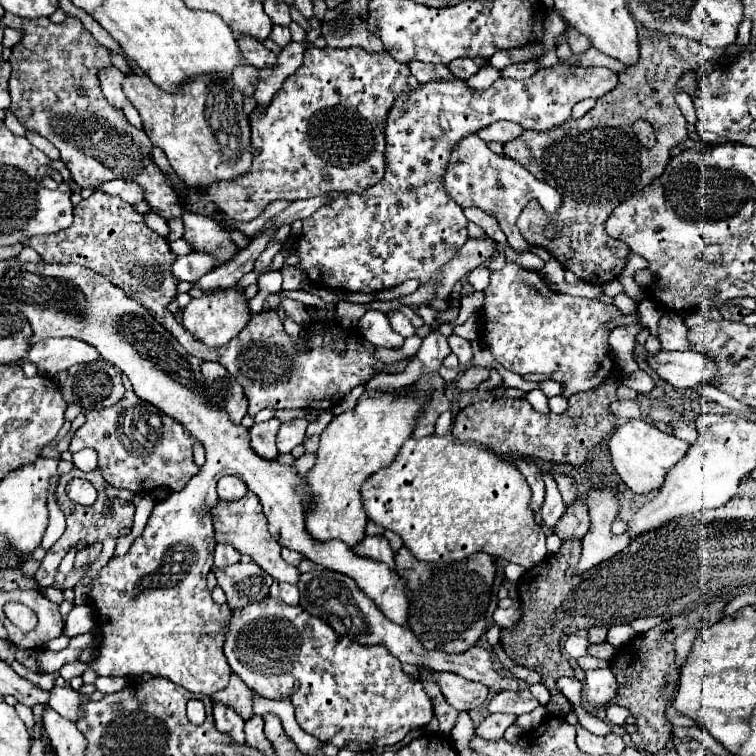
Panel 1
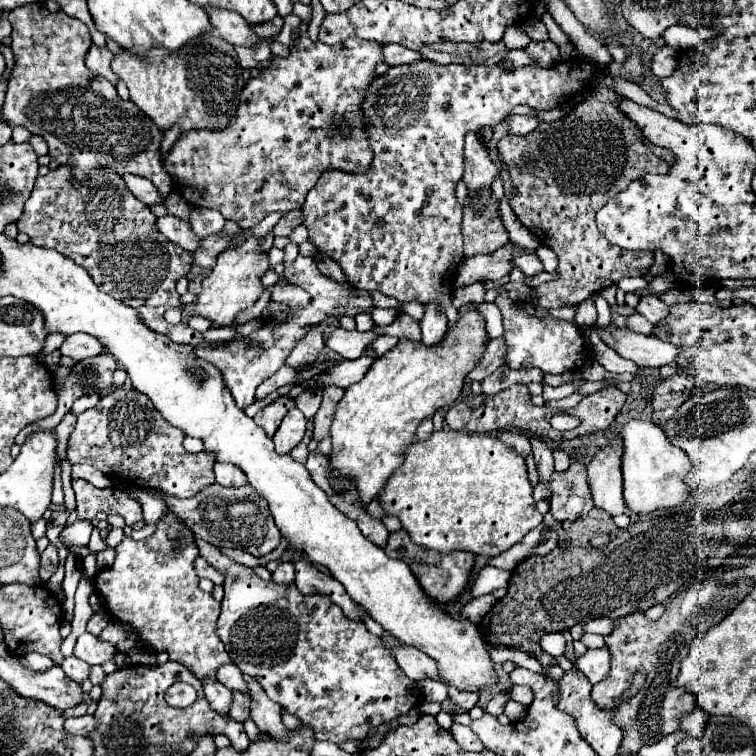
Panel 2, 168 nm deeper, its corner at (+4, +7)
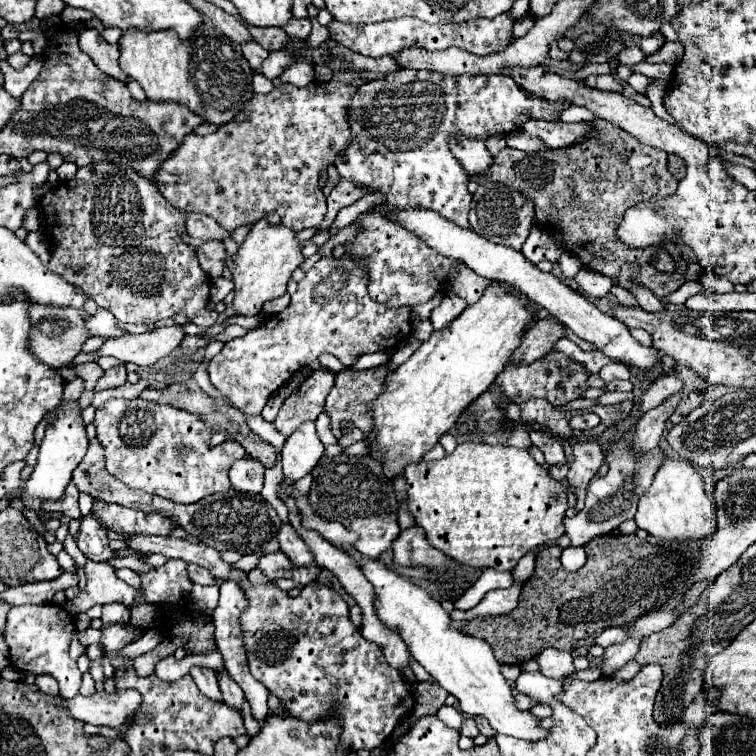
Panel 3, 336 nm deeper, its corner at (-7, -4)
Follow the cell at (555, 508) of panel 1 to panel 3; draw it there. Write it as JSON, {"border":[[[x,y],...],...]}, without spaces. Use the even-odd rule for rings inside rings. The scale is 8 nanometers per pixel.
{"border":[[[531,432],[531,442],[545,454],[545,462],[549,466],[561,466],[567,464],[567,456],[563,452],[563,446],[557,438],[553,438],[551,434],[545,432]]]}

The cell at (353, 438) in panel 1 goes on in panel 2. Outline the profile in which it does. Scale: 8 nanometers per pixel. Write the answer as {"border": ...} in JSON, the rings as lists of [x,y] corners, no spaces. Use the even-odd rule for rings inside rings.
{"border":[[[474,309],[458,315],[456,325],[432,347],[422,345],[422,341],[400,339],[392,351],[372,363],[362,381],[346,389],[330,429],[332,485],[338,493],[348,489],[348,479],[356,479],[358,495],[366,507],[384,489],[388,477],[402,465],[422,419],[458,399],[466,375],[478,365],[490,341],[484,325],[484,317]]]}

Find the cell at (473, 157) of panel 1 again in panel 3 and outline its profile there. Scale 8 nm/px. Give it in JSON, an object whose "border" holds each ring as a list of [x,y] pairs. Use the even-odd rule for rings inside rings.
{"border":[[[459,138],[451,144],[451,152],[463,164],[463,168],[467,168],[467,174],[473,176],[485,176],[493,164],[493,158],[487,152],[483,140]]]}

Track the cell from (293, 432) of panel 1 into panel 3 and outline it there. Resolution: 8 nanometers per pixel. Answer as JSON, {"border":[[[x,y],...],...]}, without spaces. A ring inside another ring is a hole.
{"border":[[[303,422],[283,446],[283,474],[289,480],[303,478],[315,468],[315,464],[323,456],[323,450],[325,448],[315,432],[315,422]]]}

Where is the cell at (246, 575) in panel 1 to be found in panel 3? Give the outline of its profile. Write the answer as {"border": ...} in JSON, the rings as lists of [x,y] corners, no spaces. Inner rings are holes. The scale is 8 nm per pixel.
{"border":[[[189,564],[189,578],[195,582],[195,584],[205,584],[205,586],[211,586],[217,582],[215,576],[211,576],[211,572],[207,572],[205,568],[197,566],[197,564]]]}

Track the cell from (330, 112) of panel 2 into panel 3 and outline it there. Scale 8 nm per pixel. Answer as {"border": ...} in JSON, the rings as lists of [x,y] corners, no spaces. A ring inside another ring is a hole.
{"border":[[[339,68],[333,72],[331,80],[329,82],[311,82],[303,88],[297,88],[297,86],[291,86],[291,84],[281,84],[279,88],[273,88],[269,94],[255,94],[247,106],[243,108],[243,112],[229,124],[225,124],[223,128],[219,128],[217,132],[209,134],[209,136],[197,136],[197,134],[189,134],[185,138],[185,142],[167,158],[167,162],[159,168],[157,172],[157,182],[159,182],[159,190],[161,194],[175,206],[175,208],[181,208],[183,212],[199,212],[199,214],[207,214],[211,218],[215,218],[219,222],[219,226],[223,226],[227,232],[233,232],[241,226],[253,226],[255,222],[259,222],[261,218],[265,218],[269,224],[283,224],[287,228],[291,228],[293,232],[299,232],[299,230],[305,230],[305,228],[315,228],[319,226],[319,222],[323,220],[325,216],[325,204],[327,204],[327,198],[325,198],[325,192],[319,188],[319,176],[323,172],[327,172],[327,168],[337,160],[339,152],[347,150],[347,144],[351,142],[351,128],[349,128],[349,122],[347,122],[347,108],[351,106],[351,100],[353,100],[353,94],[357,92],[357,86],[353,84],[353,80],[359,80],[361,74],[355,72],[355,70],[349,70],[349,68]]]}

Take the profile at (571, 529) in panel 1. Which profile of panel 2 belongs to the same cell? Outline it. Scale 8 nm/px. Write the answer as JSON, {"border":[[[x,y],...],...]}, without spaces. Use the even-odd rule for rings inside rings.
{"border":[[[574,461],[568,471],[552,473],[550,479],[552,497],[550,497],[550,513],[556,521],[574,521],[584,511],[590,511],[594,507],[592,493],[588,487],[588,475],[586,465],[580,461]]]}

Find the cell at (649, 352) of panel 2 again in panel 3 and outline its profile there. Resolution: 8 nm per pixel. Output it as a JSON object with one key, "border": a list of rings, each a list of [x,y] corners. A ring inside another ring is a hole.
{"border":[[[399,210],[399,212],[391,212],[391,218],[397,220],[401,226],[405,226],[407,230],[415,232],[435,252],[449,256],[449,258],[463,260],[479,276],[511,284],[513,288],[523,292],[531,302],[547,308],[555,318],[559,318],[559,322],[563,326],[571,328],[579,338],[593,342],[597,346],[597,350],[601,350],[611,360],[619,360],[619,362],[633,366],[637,370],[643,370],[643,372],[651,370],[657,362],[661,362],[663,354],[659,350],[655,350],[653,346],[639,344],[629,334],[629,328],[623,322],[603,314],[597,306],[593,306],[581,294],[573,292],[565,282],[561,282],[553,274],[537,270],[537,266],[531,264],[529,260],[525,260],[525,256],[521,252],[517,252],[509,246],[503,246],[503,244],[493,244],[493,242],[485,240],[483,236],[477,236],[473,230],[465,230],[449,220],[443,220],[437,212],[431,212],[431,210],[403,210],[403,212]]]}

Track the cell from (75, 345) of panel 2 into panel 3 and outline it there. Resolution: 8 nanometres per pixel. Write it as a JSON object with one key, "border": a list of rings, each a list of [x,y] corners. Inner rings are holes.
{"border":[[[181,326],[171,328],[155,328],[145,334],[127,334],[121,338],[109,338],[99,350],[95,350],[97,358],[113,356],[121,362],[133,362],[137,366],[151,366],[157,360],[171,354],[183,340],[185,332]]]}

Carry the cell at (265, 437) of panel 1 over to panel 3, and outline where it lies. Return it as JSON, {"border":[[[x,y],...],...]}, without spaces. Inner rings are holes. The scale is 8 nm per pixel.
{"border":[[[315,370],[301,384],[301,388],[283,402],[273,426],[283,436],[291,436],[303,422],[315,420],[323,412],[325,398],[333,388],[333,380],[335,380],[333,372]]]}

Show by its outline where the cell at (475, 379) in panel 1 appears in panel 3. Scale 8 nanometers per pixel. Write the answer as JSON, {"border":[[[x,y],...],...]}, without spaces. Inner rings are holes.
{"border":[[[539,320],[533,330],[527,330],[523,334],[521,344],[511,354],[509,366],[515,364],[531,364],[535,360],[541,360],[547,352],[551,352],[553,344],[563,338],[563,326],[551,320]]]}

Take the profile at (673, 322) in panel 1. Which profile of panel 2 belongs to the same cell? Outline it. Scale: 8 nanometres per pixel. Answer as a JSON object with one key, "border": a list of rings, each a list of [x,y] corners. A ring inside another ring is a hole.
{"border":[[[650,293],[650,295],[640,295],[640,303],[636,305],[636,311],[644,315],[652,325],[656,325],[660,319],[668,315],[668,305]]]}

